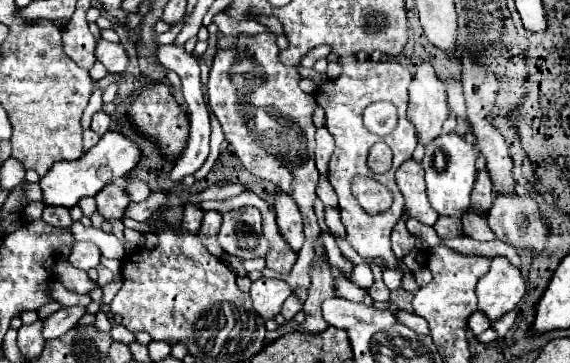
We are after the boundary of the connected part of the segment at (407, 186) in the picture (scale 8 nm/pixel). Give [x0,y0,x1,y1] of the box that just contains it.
[396,158,438,226]

